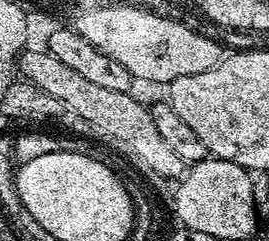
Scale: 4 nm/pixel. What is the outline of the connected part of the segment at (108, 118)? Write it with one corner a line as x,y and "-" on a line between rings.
47,50
21,52
18,57
18,72
19,75
20,72
24,75
21,77
27,83
38,86
46,94
54,94
54,98
62,101
68,111
85,120
89,129
97,128
98,131
113,136
108,138
115,141
125,153
135,157
140,164
144,163
154,175
161,176
164,180
172,180
171,182
179,181
184,175
184,160
178,158
178,153
162,139
162,134
158,134
158,126
154,126
149,105
135,100
132,92
106,90
103,86
87,80
84,75
78,74
78,70
70,70
66,62
58,62
58,58
54,58
54,54

